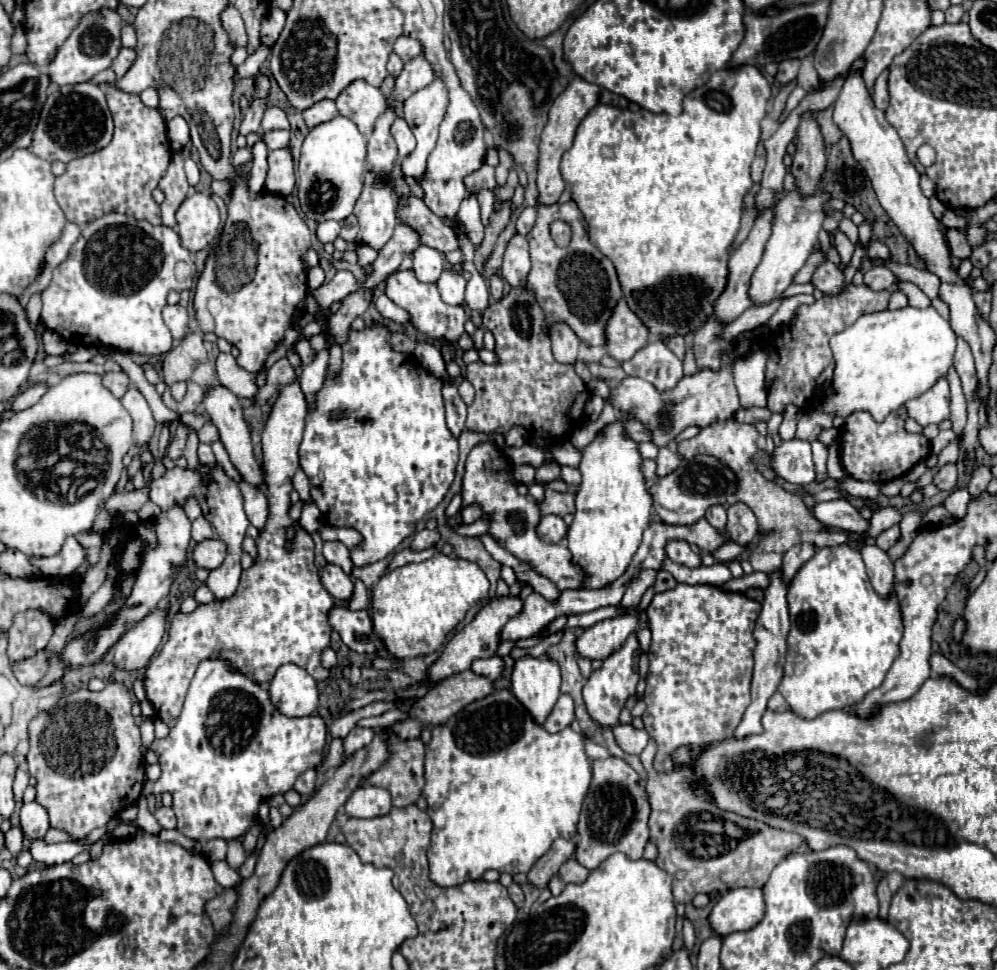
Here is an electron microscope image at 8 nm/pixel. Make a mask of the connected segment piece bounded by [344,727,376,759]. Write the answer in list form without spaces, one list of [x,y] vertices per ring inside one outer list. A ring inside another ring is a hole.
[[[354,727],[348,737],[344,739],[344,759],[352,757],[360,747],[364,749],[375,736],[375,729],[364,729],[364,727]]]

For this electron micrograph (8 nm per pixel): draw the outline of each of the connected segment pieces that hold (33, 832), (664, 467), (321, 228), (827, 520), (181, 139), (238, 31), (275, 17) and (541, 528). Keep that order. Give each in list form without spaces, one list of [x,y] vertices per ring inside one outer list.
[[[24,803],[20,811],[20,825],[26,837],[44,837],[46,831],[50,829],[48,821],[48,811],[40,803]]]
[[[660,447],[658,457],[656,457],[656,465],[658,465],[656,473],[658,473],[658,477],[666,477],[668,473],[676,471],[678,465],[680,465],[680,461],[682,461],[682,457],[680,457],[674,449],[670,449],[670,447]]]
[[[324,221],[318,225],[318,241],[320,243],[332,243],[340,235],[340,223],[338,221]]]
[[[844,499],[818,503],[812,509],[812,513],[820,523],[824,523],[828,527],[836,527],[836,529],[846,531],[846,533],[864,535],[870,529],[870,521],[862,517],[860,509],[854,507],[850,501],[844,501]]]
[[[174,117],[166,125],[168,129],[168,139],[174,151],[180,151],[184,145],[190,143],[190,133],[188,133],[188,123],[182,117]]]
[[[228,5],[228,9],[222,13],[222,23],[236,47],[246,47],[246,29],[240,11],[234,5]]]
[[[270,9],[268,17],[262,23],[262,31],[260,31],[262,43],[274,45],[274,41],[280,35],[280,31],[284,29],[284,21],[286,21],[286,13],[282,9]]]
[[[544,515],[536,527],[536,533],[544,543],[560,543],[566,531],[568,527],[558,515]]]

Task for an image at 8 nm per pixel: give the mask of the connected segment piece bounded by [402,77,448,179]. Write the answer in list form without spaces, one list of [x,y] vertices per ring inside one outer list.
[[[434,79],[428,87],[416,91],[414,95],[410,95],[408,99],[404,99],[404,119],[406,123],[410,125],[418,145],[414,149],[414,153],[410,153],[408,157],[402,159],[402,169],[404,169],[404,175],[408,177],[422,177],[424,175],[424,169],[426,169],[426,157],[428,153],[432,151],[432,147],[436,145],[436,139],[438,139],[438,127],[440,123],[444,121],[444,115],[446,115],[446,107],[448,107],[448,85],[444,79]]]

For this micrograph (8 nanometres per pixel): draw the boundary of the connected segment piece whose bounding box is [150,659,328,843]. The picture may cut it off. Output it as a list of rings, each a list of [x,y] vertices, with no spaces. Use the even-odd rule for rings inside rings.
[[[204,659],[198,665],[198,671],[196,671],[196,675],[194,675],[194,679],[190,683],[190,689],[188,689],[188,695],[186,695],[186,701],[184,701],[184,709],[182,709],[176,725],[170,729],[170,733],[168,733],[166,739],[156,739],[150,745],[150,749],[160,757],[160,767],[162,767],[162,775],[160,775],[160,779],[156,783],[158,783],[158,787],[162,791],[170,791],[172,797],[174,797],[174,813],[178,817],[178,829],[180,829],[180,833],[184,833],[186,837],[190,837],[194,841],[200,841],[200,843],[210,841],[214,837],[220,837],[220,839],[226,839],[226,841],[228,839],[238,839],[256,821],[258,805],[262,801],[270,799],[272,795],[278,795],[278,793],[286,793],[288,789],[292,789],[292,785],[298,779],[298,775],[302,775],[308,769],[314,769],[322,761],[322,757],[324,757],[324,745],[326,745],[326,735],[328,735],[328,729],[326,729],[326,723],[324,723],[322,717],[318,717],[318,715],[286,717],[286,715],[282,715],[272,705],[268,691],[260,683],[256,683],[248,675],[240,673],[238,669],[234,669],[226,659]]]

